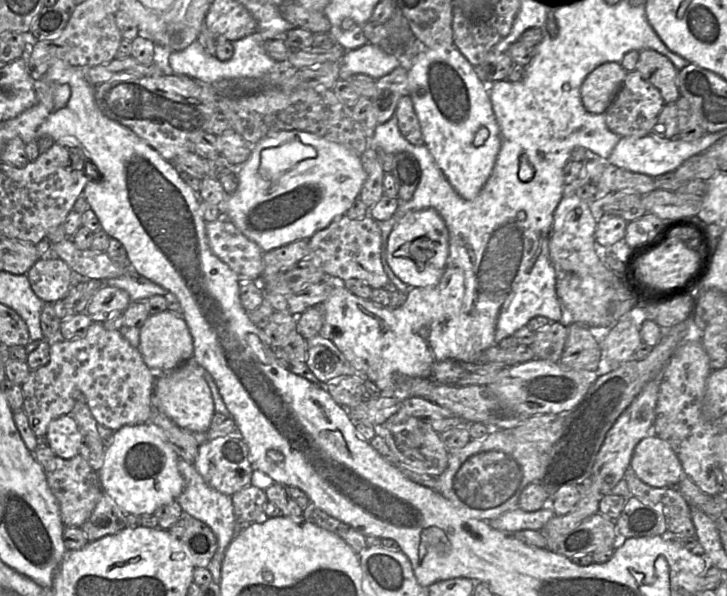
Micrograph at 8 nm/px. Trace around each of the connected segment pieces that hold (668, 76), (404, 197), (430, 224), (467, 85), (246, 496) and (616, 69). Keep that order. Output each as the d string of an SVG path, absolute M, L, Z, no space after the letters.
M655 50L640 51L636 65L644 80L655 86L661 93L665 104L676 103L680 98L678 87L679 71L669 58Z
M399 152L394 156L394 167L391 173L397 183L397 198L400 202L409 201L421 179L419 161L410 152Z
M426 208L408 213L391 231L387 242L387 262L395 275L413 287L437 285L449 255L449 231L439 213Z
M455 45L441 46L437 49L427 49L426 51L419 54L416 57L415 62L409 69L408 78L410 93L409 96L412 98L414 110L420 123L422 135L424 138L424 145L428 148L428 150L434 157L437 165L442 170L443 174L450 182L452 187L456 190L456 192L466 200L474 200L479 195L484 185L490 178L501 148L500 129L492 108L488 86L480 80L480 78L476 74L474 67L462 55L462 53Z
M251 484L234 493L231 498L239 527L265 518L263 510L268 499L264 490Z
M606 62L595 68L580 89L584 108L591 114L603 114L621 88L627 71L618 62Z

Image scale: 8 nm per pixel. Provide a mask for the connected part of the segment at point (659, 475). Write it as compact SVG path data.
M656 435L645 437L636 445L629 468L642 482L655 488L676 487L684 476L672 447Z

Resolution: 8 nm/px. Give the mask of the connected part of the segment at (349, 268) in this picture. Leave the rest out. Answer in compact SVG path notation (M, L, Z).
M342 215L328 227L317 231L308 240L311 257L321 259L326 276L343 281L358 279L367 283L372 289L384 288L390 281L384 271L381 260L382 233L378 222L370 215L361 219L350 219Z

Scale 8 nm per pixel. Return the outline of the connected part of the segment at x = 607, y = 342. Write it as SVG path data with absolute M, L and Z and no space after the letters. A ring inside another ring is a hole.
M620 320L601 341L601 354L621 365L632 359L642 343L641 332L631 320Z

